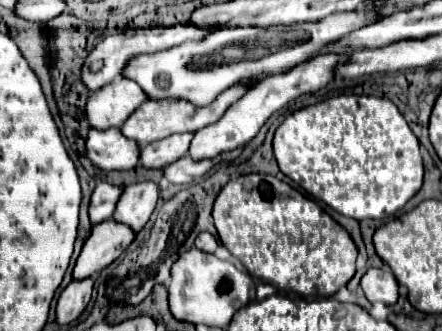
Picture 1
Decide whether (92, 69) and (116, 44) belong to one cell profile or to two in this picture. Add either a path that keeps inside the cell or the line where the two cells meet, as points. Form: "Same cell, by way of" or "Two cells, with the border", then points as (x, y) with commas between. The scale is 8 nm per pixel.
Same cell, by way of (93, 60)

